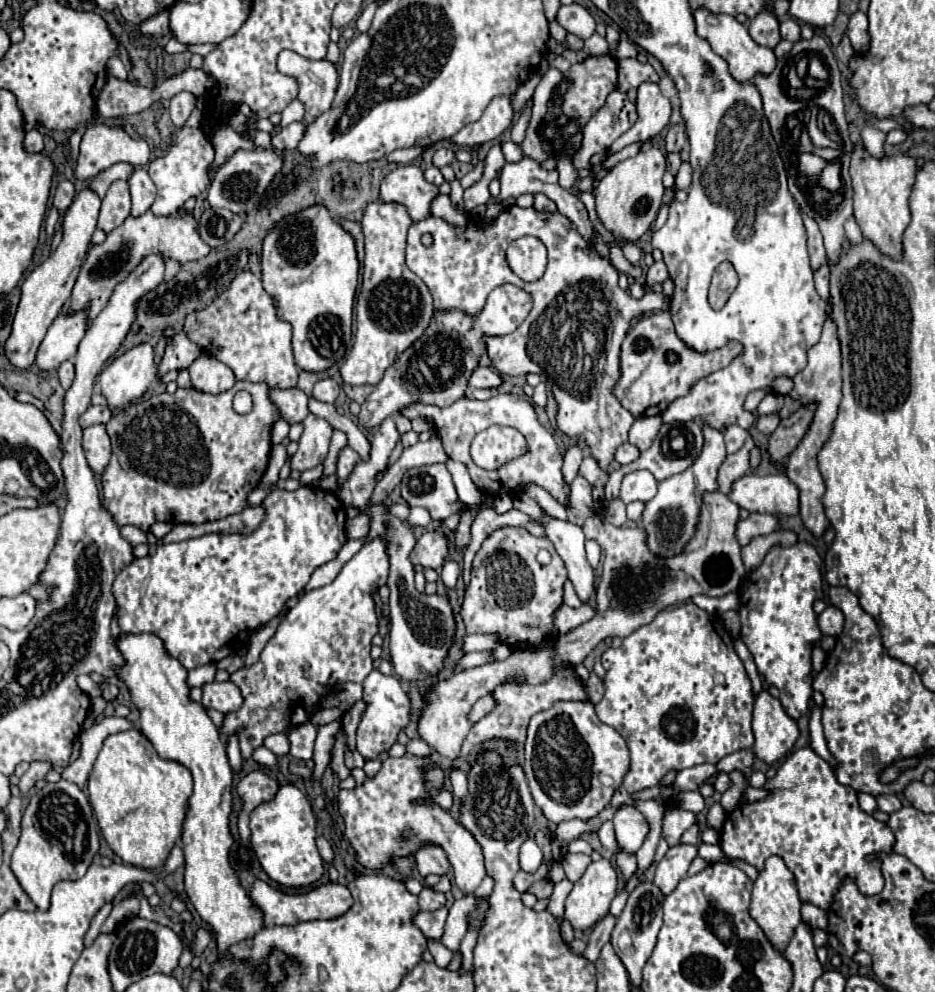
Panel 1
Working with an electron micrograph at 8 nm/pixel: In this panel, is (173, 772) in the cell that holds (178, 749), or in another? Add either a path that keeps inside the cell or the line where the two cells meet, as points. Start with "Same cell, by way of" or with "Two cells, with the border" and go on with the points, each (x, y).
Two cells, with the border (138, 725), (139, 730), (152, 742), (160, 757), (182, 763), (192, 774), (193, 789), (192, 794), (187, 800), (187, 811), (183, 826)

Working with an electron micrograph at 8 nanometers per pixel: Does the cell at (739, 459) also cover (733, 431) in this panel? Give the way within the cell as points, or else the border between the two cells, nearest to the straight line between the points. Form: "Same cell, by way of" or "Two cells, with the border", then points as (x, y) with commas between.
Two cells, with the border (727, 454), (732, 454), (736, 453), (736, 451), (739, 451), (744, 446), (745, 440), (747, 439), (747, 436), (749, 434)

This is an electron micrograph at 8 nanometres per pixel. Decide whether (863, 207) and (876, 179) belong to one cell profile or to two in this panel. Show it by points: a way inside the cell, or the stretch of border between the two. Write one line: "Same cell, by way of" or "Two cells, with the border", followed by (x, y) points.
Same cell, by way of (872, 197)

